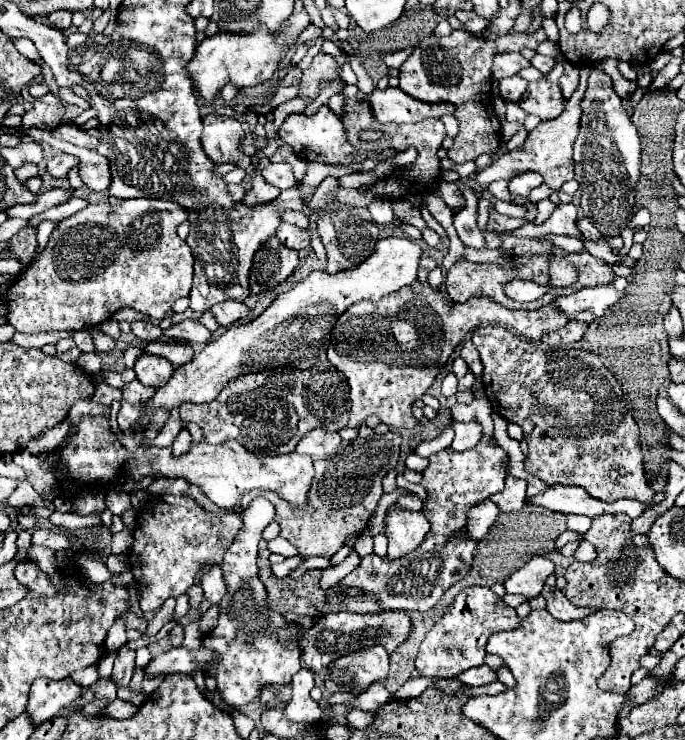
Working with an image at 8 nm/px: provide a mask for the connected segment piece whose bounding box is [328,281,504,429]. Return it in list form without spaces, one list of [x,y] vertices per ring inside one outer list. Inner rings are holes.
[[[414,281],[412,285],[406,285],[400,291],[390,293],[388,297],[382,297],[376,303],[362,301],[344,311],[330,335],[328,361],[346,375],[350,385],[352,411],[348,425],[358,429],[364,425],[366,417],[376,415],[380,423],[386,423],[392,429],[414,429],[418,421],[414,419],[410,405],[428,393],[436,375],[442,371],[452,351],[464,339],[464,335],[484,323],[494,323],[500,315],[500,309],[504,307],[494,303],[490,297],[472,297],[466,303],[450,305],[442,291],[434,289],[428,281]]]

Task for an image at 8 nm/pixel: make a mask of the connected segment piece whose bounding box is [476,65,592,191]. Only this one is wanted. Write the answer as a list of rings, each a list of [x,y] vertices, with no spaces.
[[[590,66],[580,68],[579,86],[574,95],[566,101],[566,107],[562,111],[562,115],[558,115],[556,119],[550,119],[550,121],[540,121],[540,125],[536,129],[530,131],[530,135],[526,137],[524,145],[520,149],[514,149],[514,151],[506,151],[502,155],[498,155],[498,159],[494,159],[486,169],[478,171],[476,173],[476,183],[486,187],[490,185],[492,181],[498,181],[498,179],[512,179],[520,173],[528,173],[528,171],[536,171],[544,177],[544,183],[552,189],[560,189],[562,183],[570,181],[574,177],[574,161],[572,161],[572,145],[576,141],[576,135],[578,135],[578,127],[580,127],[580,115],[582,115],[582,109],[580,109],[580,101],[584,98],[586,91],[588,75],[592,71]]]

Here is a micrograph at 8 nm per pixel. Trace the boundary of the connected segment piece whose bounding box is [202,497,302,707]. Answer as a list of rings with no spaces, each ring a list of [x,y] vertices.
[[[256,497],[244,511],[242,511],[242,529],[238,531],[234,543],[224,553],[222,571],[228,583],[228,593],[220,603],[220,619],[214,631],[210,631],[202,645],[216,649],[220,653],[220,661],[210,665],[206,675],[216,677],[218,691],[222,699],[232,707],[242,707],[254,701],[260,689],[266,683],[280,683],[286,685],[292,677],[300,671],[300,647],[296,641],[292,643],[278,643],[276,631],[286,623],[280,613],[274,613],[266,607],[266,589],[258,579],[258,541],[262,539],[262,531],[274,521],[276,509],[274,505],[264,499]]]

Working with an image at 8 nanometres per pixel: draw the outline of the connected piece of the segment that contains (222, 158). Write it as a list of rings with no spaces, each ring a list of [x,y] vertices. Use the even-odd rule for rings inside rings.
[[[210,113],[202,121],[202,145],[214,163],[234,163],[240,169],[246,169],[252,163],[252,159],[238,149],[238,141],[246,137],[246,131],[238,119]]]

